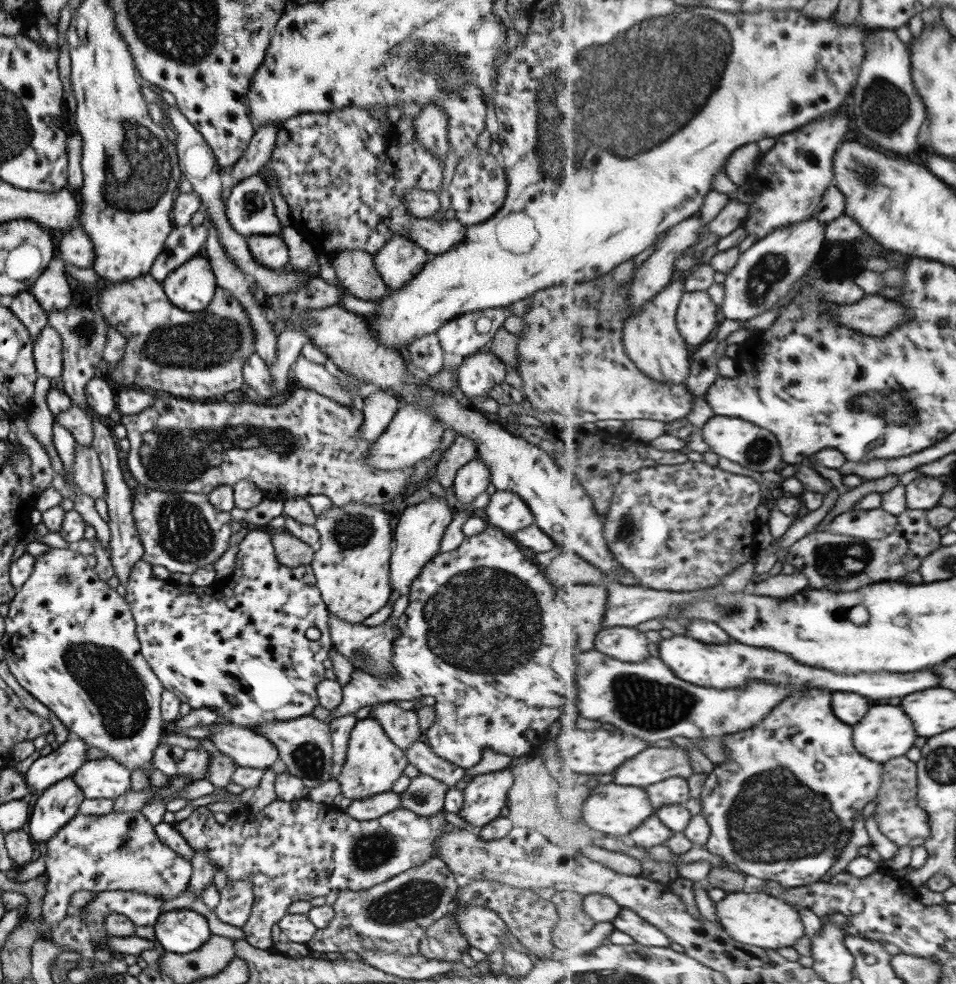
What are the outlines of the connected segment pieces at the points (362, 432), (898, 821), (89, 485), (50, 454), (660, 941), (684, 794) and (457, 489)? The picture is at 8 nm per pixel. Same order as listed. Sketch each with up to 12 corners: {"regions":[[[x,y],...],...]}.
{"regions":[[[388,390],[362,400],[356,436],[374,441],[402,402]],[[884,762],[875,819],[898,847],[924,846],[917,762]],[[75,443],[71,470],[79,491],[104,498],[96,450]],[[38,375],[23,412],[30,435],[43,447],[47,465],[65,480],[52,443],[54,416],[46,405],[52,382]],[[623,908],[612,923],[643,946],[671,946],[670,938],[634,910]],[[682,776],[644,789],[656,810],[691,798]],[[478,458],[457,470],[453,494],[469,507],[489,484]]]}

